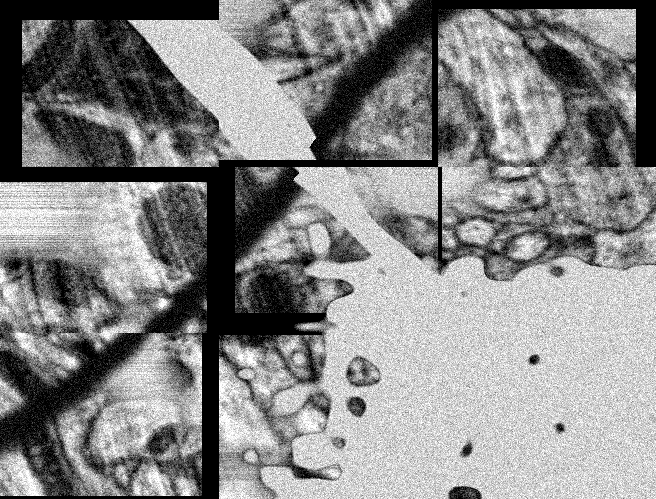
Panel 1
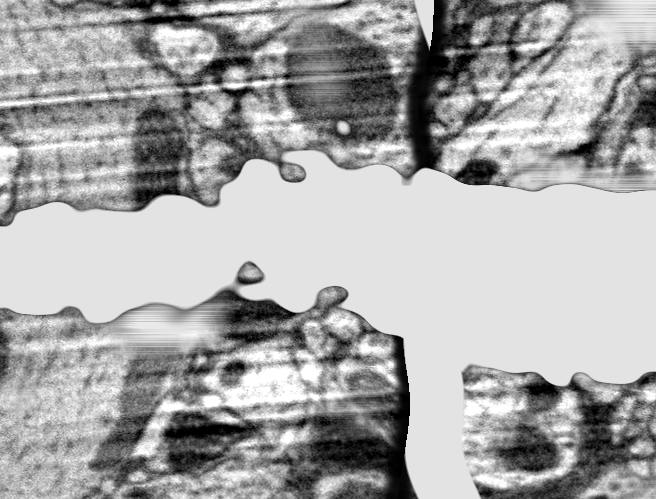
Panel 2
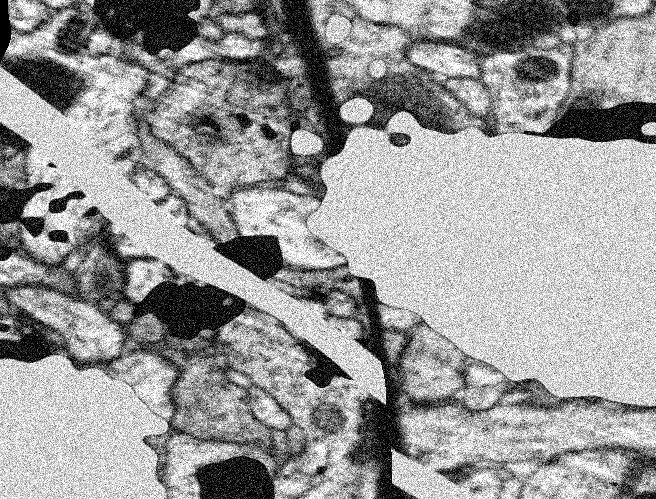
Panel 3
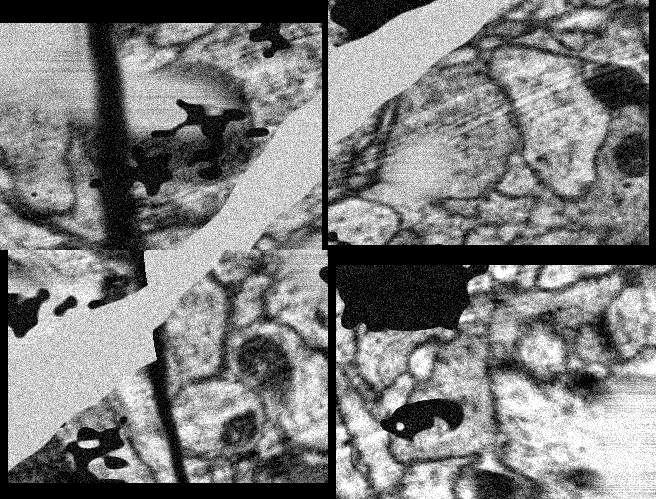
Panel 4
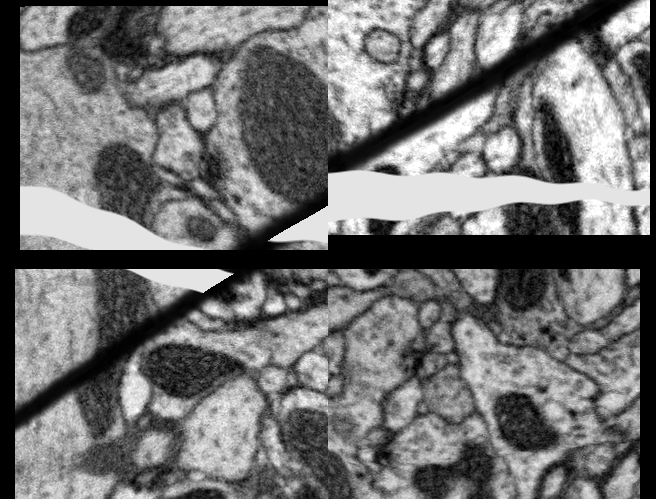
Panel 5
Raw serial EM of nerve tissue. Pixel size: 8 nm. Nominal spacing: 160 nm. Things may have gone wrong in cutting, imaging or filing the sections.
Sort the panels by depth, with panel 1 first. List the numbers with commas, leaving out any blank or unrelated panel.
1, 4, 3, 5, 2

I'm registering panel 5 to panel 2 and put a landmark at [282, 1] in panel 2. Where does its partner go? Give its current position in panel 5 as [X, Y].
[240, 30]

